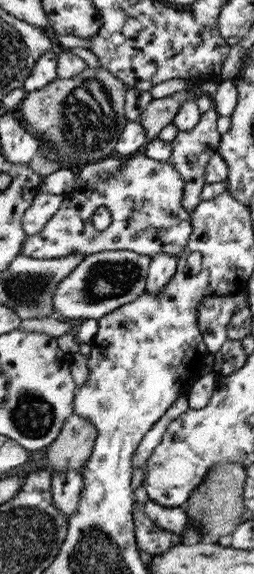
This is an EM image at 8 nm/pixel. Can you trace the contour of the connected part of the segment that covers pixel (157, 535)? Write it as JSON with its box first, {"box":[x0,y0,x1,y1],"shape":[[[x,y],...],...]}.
{"box":[133,502,181,556],"shape":[[[136,502],[133,504],[133,516],[140,550],[145,550],[145,552],[155,556],[181,542],[181,538],[177,534],[158,527],[152,519],[144,514],[141,506]]]}

